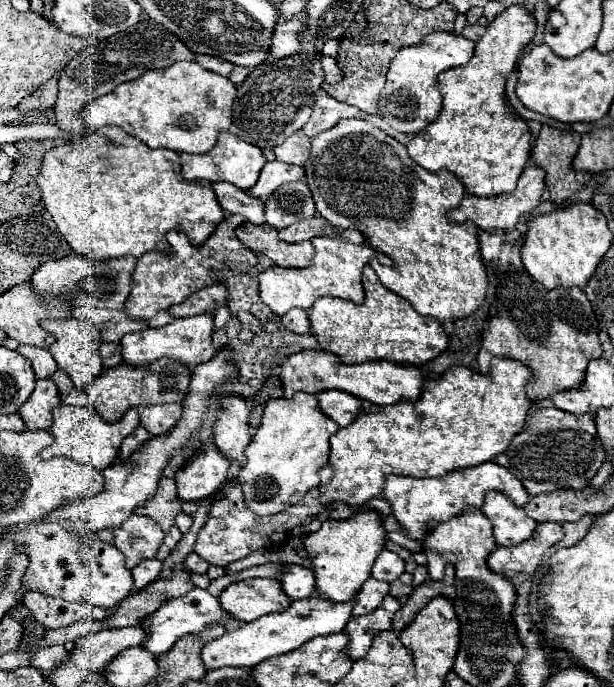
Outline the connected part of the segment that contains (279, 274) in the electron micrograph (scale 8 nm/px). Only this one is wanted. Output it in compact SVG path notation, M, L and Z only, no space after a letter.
M314 238L314 260L308 268L282 268L272 266L260 274L260 298L266 302L266 306L278 314L284 316L290 308L310 308L316 298L320 296L338 296L352 300L356 304L364 302L364 288L362 288L362 270L370 260L378 258L380 264L390 266L394 264L386 254L376 252L368 244L350 244L342 240L330 240L330 238Z

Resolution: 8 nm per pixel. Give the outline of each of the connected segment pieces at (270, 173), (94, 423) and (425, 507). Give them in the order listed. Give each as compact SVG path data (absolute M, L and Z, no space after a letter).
M272 160L272 162L264 164L258 182L248 190L248 194L266 200L278 186L282 186L286 182L302 180L302 178L304 178L304 168L302 166L282 164L278 160Z
M58 406L54 408L54 424L50 428L54 436L54 444L44 448L40 452L42 458L54 458L54 456L66 456L74 462L92 466L94 470L104 470L106 466L114 464L118 460L118 448L122 440L134 432L134 428L140 424L138 410L130 408L118 422L108 424L100 418L100 414L94 408L80 408L80 406Z
M492 460L484 462L480 466L454 470L446 476L440 476L440 478L388 476L386 488L384 488L384 498L392 504L394 516L400 522L400 526L404 528L404 532L408 534L408 538L420 540L426 534L426 530L424 530L426 522L430 522L430 520L446 522L454 516L460 516L468 508L480 508L484 494L488 490L496 490L496 492L506 494L518 506L526 506L526 502L530 500L530 494L526 492L524 484L516 476L512 476L506 468L502 468L500 464L494 464Z

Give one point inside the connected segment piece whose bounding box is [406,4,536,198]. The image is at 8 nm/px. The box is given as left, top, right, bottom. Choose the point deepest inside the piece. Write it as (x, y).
(477, 137)

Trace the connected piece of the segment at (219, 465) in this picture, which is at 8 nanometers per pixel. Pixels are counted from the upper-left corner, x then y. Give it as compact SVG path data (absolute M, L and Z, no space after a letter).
M204 444L202 452L176 474L180 500L200 502L212 496L226 482L228 466L230 462L218 452L214 444Z

